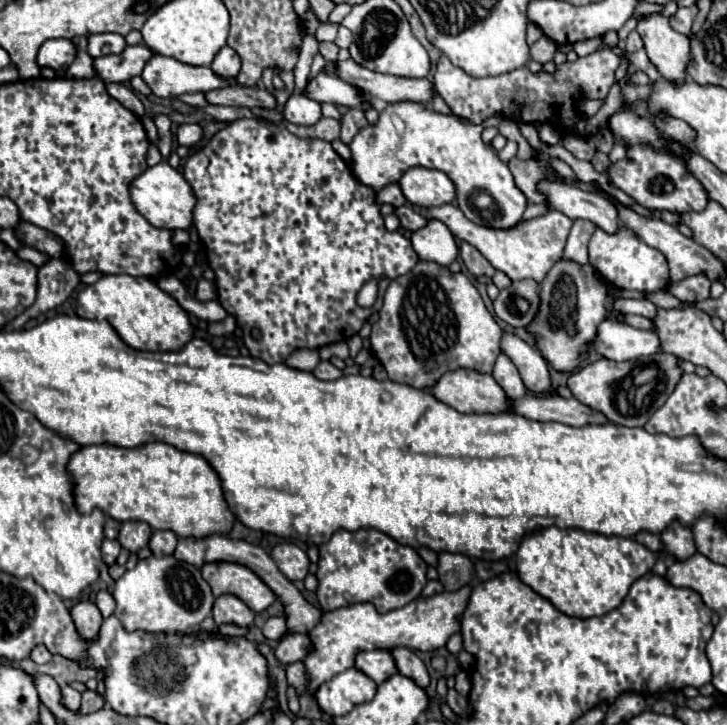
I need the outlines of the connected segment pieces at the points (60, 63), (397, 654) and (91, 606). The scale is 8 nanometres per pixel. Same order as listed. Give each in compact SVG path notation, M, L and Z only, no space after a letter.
M56 38L40 46L38 66L52 68L52 70L66 70L72 64L74 54L76 54L76 46L70 40Z
M392 648L388 650L390 656L394 658L394 664L398 668L398 672L402 672L408 678L414 678L414 682L418 682L418 686L426 688L428 686L428 672L426 666L422 664L422 660L408 648Z
M80 600L72 606L72 618L74 618L74 624L78 628L78 632L84 636L84 638L94 638L100 630L100 624L102 624L102 614L98 610L98 606L90 600Z

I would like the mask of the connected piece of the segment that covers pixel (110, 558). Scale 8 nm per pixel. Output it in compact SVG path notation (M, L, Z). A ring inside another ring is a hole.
M104 540L102 542L102 560L104 560L104 564L114 564L116 562L116 558L118 558L118 554L120 554L120 544L118 544L118 540Z

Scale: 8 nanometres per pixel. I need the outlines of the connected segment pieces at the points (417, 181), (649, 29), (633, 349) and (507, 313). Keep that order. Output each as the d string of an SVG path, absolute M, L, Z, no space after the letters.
M410 168L398 180L402 194L408 204L420 208L434 208L444 206L454 200L454 184L452 180L440 170L428 168Z
M652 14L648 20L638 22L638 34L644 40L644 50L660 76L676 86L686 82L686 68L692 60L690 38L670 28L668 18Z
M604 320L588 348L604 358L620 362L654 354L658 350L658 338L650 330L636 330L622 322Z
M518 280L512 282L508 288L500 290L498 298L494 300L496 316L510 324L512 328L528 328L536 318L540 308L538 296L538 282L534 280Z

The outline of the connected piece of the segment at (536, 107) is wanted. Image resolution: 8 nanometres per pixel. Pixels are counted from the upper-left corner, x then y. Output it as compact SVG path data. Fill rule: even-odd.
M600 48L586 58L578 58L576 62L558 64L554 72L530 72L526 66L516 68L512 72L488 78L472 78L462 68L454 66L446 56L438 60L434 72L434 88L450 106L452 114L464 118L468 124L482 124L492 114L502 118L522 120L526 124L542 124L552 122L566 136L580 136L576 130L578 110L576 102L580 96L590 100L606 100L608 90L612 88L614 72L620 64L620 56L608 48Z

